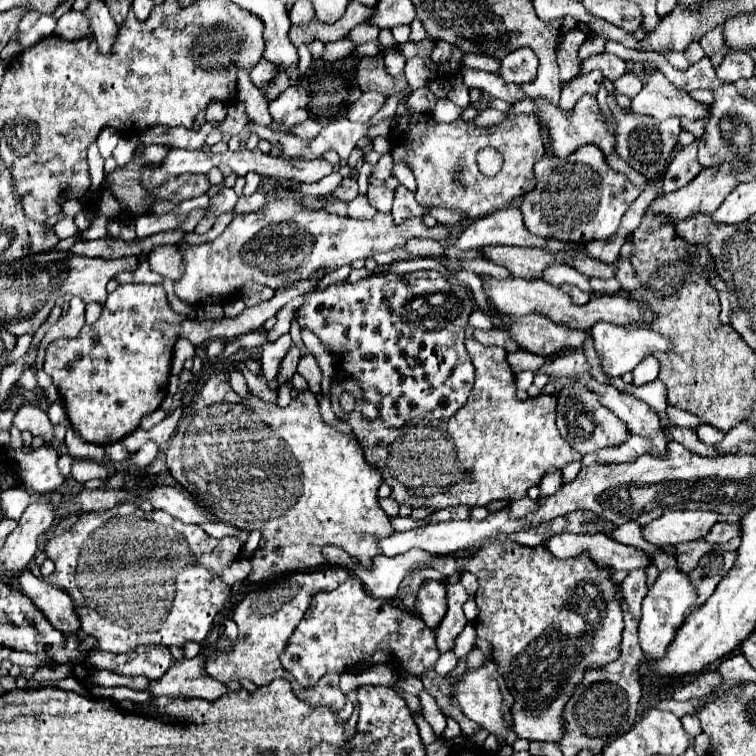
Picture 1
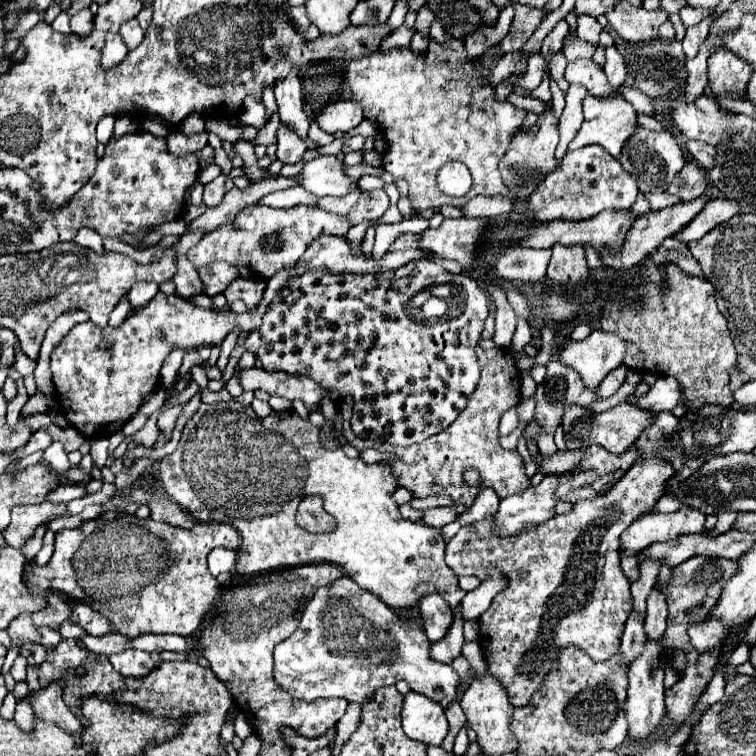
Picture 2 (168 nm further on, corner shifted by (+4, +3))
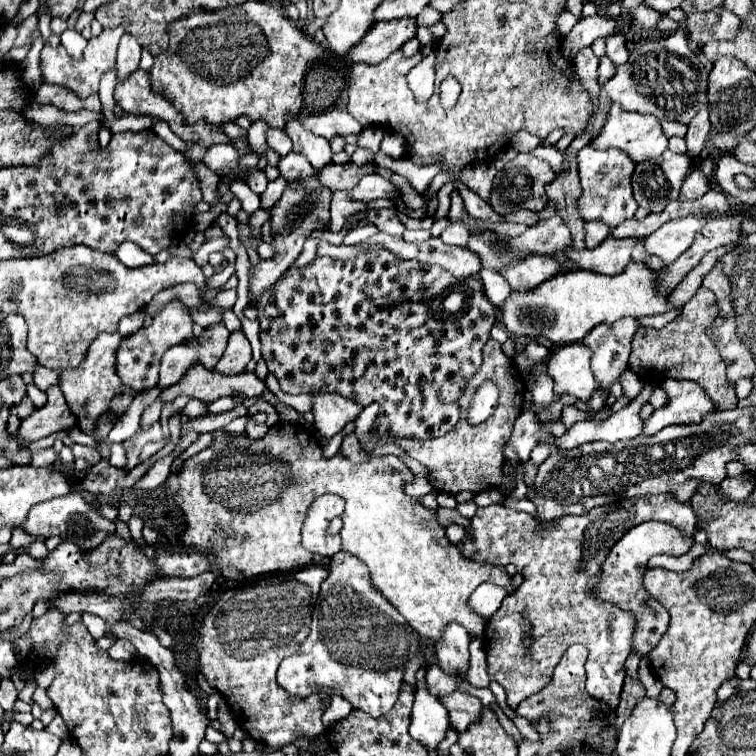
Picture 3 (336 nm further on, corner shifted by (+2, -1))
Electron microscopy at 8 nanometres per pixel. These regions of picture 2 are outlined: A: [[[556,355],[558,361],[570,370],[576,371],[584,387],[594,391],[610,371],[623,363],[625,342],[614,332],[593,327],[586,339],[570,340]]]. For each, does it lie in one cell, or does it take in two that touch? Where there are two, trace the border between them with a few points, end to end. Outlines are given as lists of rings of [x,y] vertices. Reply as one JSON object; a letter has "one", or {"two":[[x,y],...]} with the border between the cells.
{"A":"one"}

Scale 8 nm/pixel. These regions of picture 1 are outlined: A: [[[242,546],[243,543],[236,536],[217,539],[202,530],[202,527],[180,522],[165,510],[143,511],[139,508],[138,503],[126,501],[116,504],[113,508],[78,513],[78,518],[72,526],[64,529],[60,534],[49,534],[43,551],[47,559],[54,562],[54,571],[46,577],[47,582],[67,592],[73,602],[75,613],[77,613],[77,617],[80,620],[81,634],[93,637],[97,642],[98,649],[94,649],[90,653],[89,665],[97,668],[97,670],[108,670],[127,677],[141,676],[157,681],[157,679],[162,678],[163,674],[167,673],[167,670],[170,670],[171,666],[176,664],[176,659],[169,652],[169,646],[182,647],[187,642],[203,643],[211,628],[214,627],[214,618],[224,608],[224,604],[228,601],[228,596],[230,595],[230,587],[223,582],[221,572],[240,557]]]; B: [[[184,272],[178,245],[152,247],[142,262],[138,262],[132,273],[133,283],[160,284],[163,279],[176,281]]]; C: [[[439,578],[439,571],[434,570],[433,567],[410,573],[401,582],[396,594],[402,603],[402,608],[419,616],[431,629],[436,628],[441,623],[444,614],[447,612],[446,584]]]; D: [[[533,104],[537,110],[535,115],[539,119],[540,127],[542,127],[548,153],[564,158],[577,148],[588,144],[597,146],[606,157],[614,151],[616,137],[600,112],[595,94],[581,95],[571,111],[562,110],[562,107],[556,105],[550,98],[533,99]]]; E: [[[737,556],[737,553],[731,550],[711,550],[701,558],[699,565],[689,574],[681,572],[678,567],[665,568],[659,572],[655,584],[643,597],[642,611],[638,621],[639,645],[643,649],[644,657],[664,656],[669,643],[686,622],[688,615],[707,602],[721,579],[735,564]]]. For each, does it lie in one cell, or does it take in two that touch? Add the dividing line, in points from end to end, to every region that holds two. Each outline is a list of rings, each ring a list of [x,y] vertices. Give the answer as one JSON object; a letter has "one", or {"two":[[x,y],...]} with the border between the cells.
{"A":{"two":[[168,647],[142,644],[124,653],[97,649]]},"B":{"two":[[146,259],[148,267],[164,277]]},"C":{"two":[[438,579],[427,578],[420,584],[413,601],[417,614]]},"D":"one","E":{"two":[[688,574],[687,576],[697,590],[696,602],[699,605]]}}

